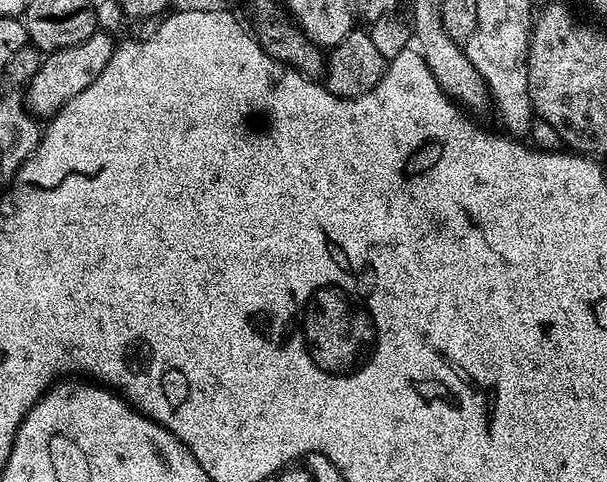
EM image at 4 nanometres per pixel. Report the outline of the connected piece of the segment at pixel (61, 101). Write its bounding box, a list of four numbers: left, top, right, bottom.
[25,30,116,118]

